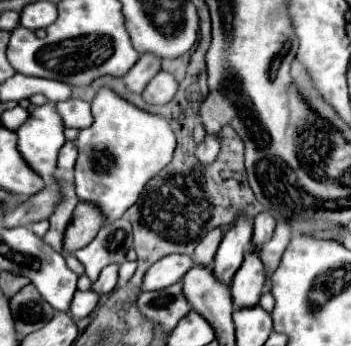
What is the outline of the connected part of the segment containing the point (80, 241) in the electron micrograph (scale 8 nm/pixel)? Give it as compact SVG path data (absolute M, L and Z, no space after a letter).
M78 202L72 220L64 232L64 242L62 242L64 254L74 254L76 250L88 246L102 226L104 226L104 216L100 214L100 210L96 210L96 206L88 202Z

